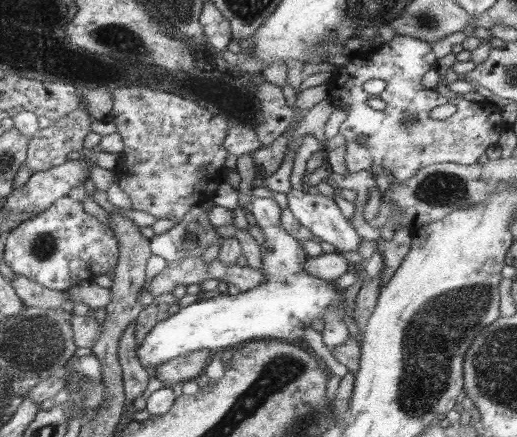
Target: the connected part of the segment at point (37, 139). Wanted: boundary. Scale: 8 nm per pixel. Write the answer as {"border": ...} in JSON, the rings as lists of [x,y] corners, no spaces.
{"border":[[[81,101],[78,109],[75,109],[72,113],[65,115],[54,120],[52,126],[41,129],[38,131],[27,147],[27,159],[26,165],[32,169],[33,172],[44,171],[68,161],[68,152],[83,149],[84,138],[86,134],[91,131],[90,124],[94,120],[89,116],[88,111],[85,108],[85,104]]]}

